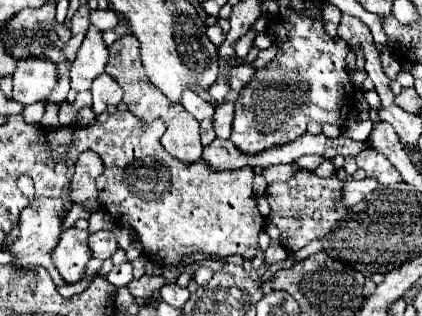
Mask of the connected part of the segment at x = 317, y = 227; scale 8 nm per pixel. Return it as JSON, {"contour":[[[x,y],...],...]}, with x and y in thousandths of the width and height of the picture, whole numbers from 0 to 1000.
{"contour":[[[709,541],[690,573],[652,579],[633,592],[633,630],[642,649],[637,693],[656,712],[666,731],[666,775],[690,794],[718,788],[732,763],[770,750],[794,706],[803,706],[803,687],[822,674],[813,649],[803,649],[803,604],[813,592],[813,573],[803,573],[799,554],[780,566],[751,560],[742,541]]]}

